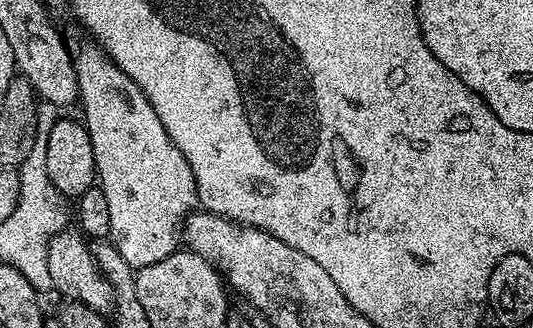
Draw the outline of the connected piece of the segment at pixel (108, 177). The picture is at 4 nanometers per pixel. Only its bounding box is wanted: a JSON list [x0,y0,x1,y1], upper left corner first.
[68,36,199,268]

